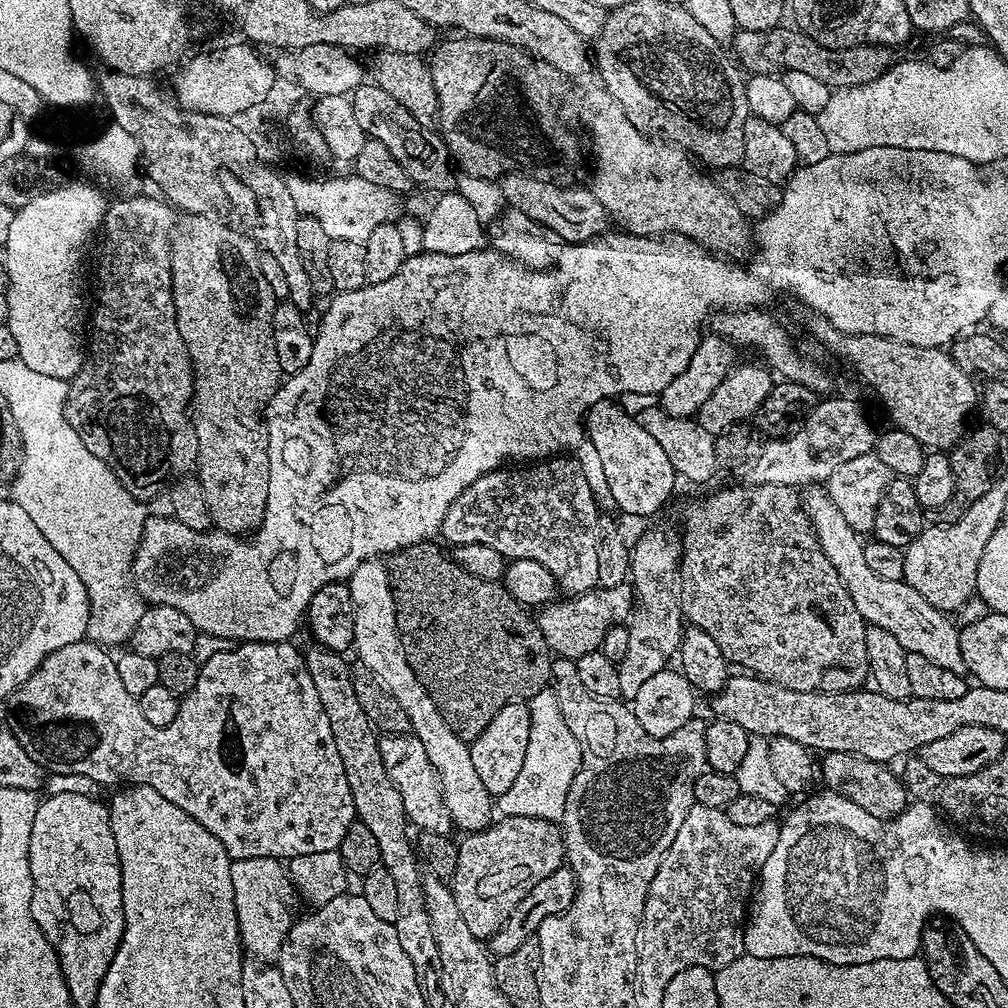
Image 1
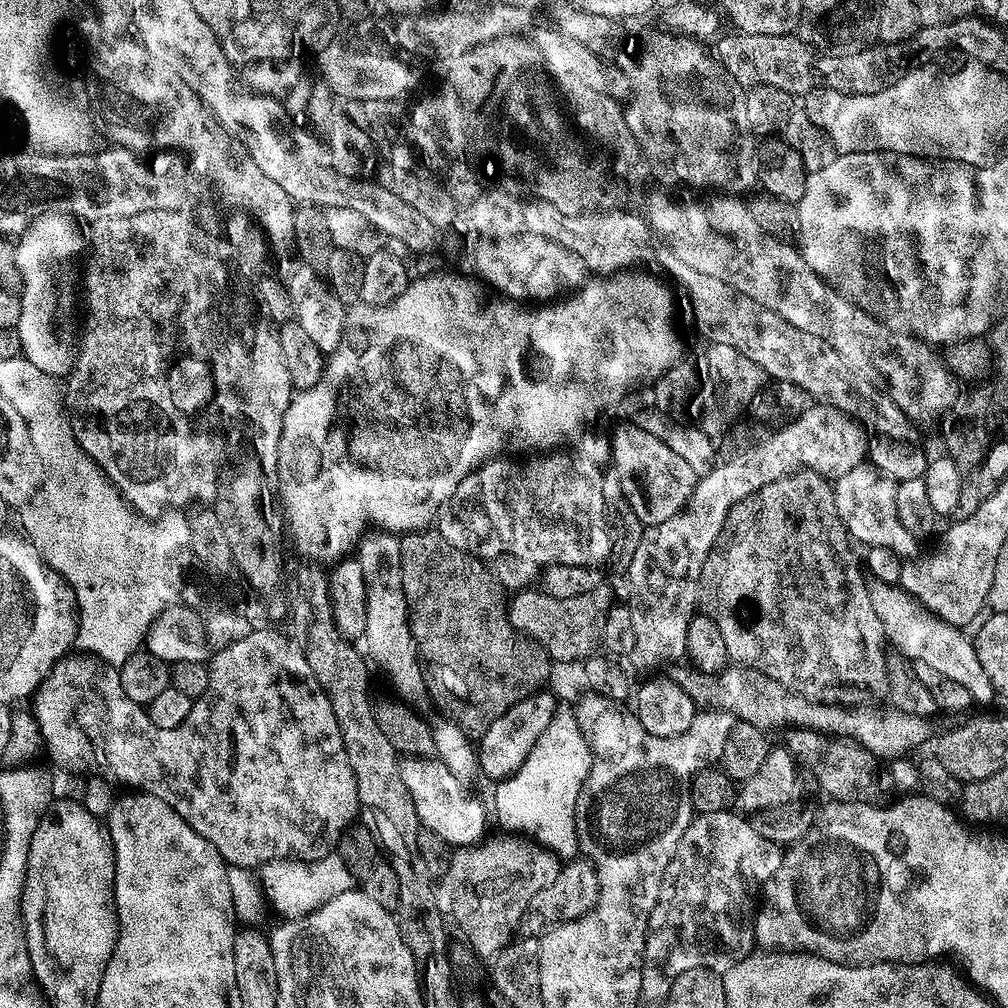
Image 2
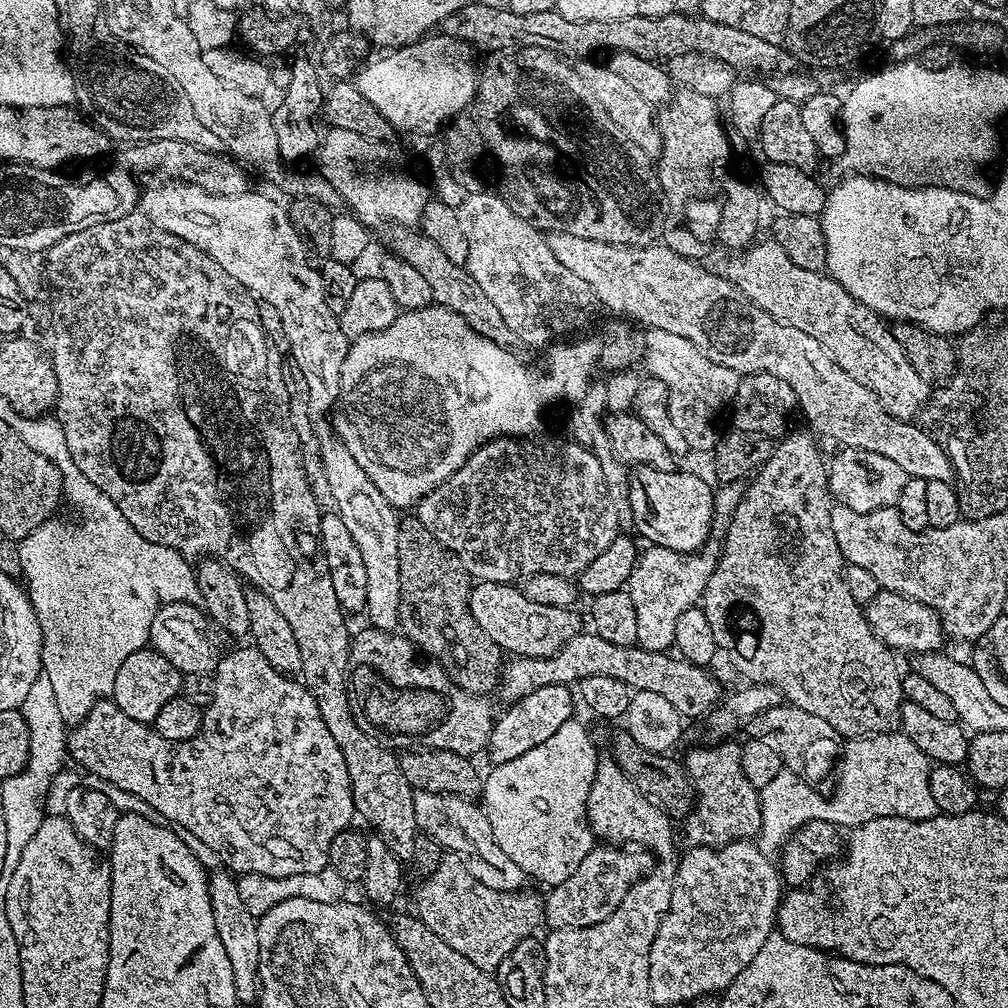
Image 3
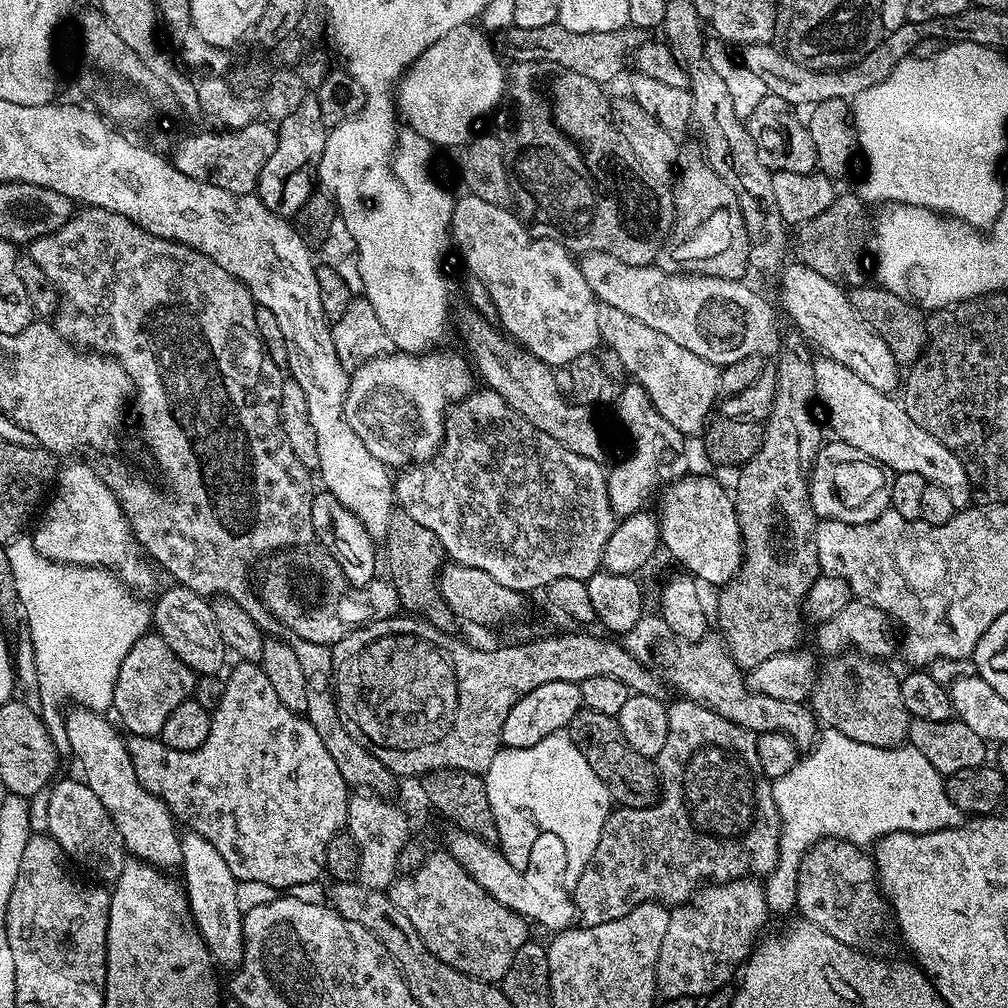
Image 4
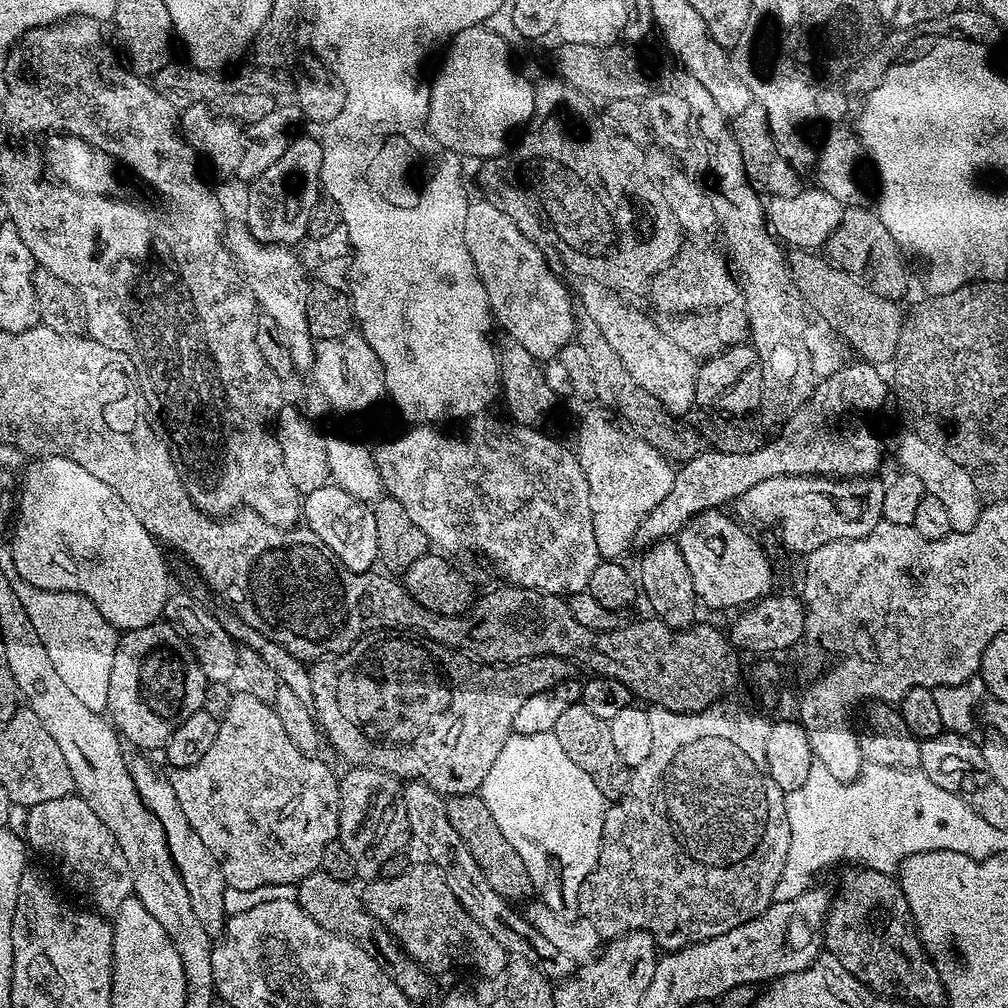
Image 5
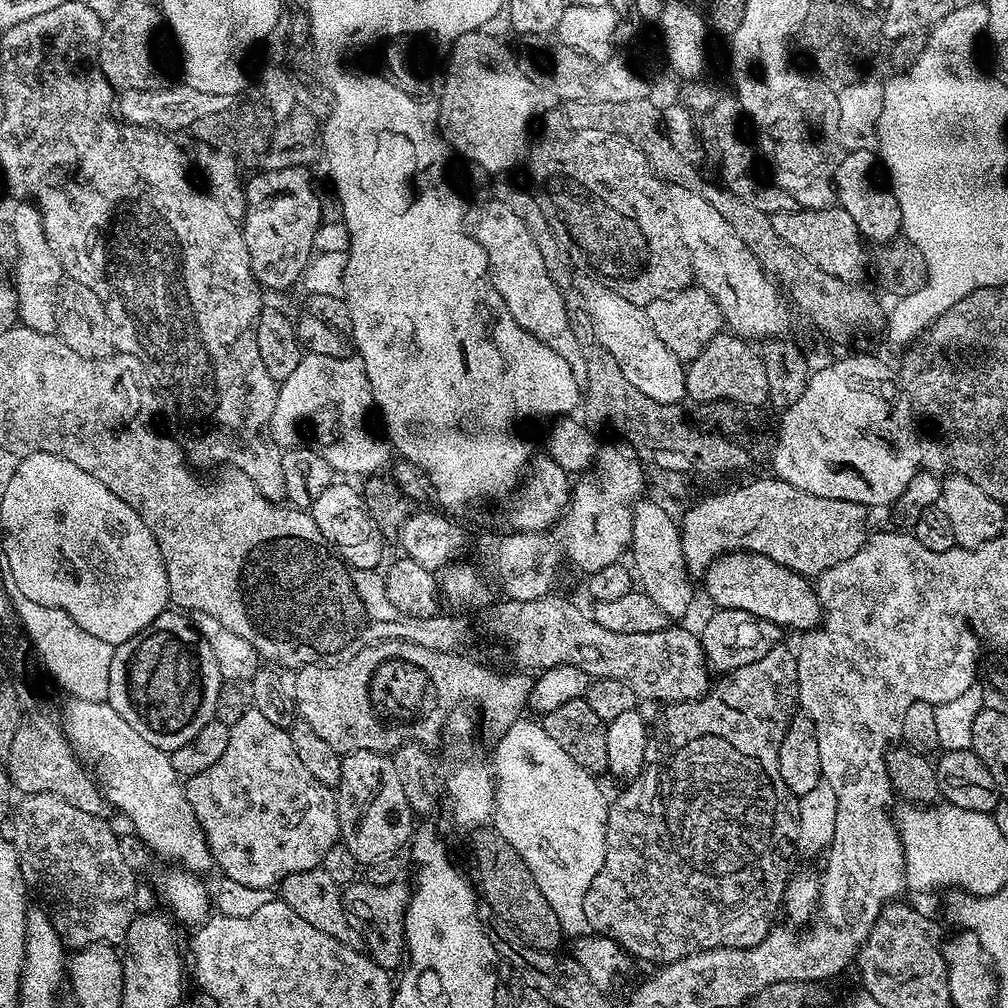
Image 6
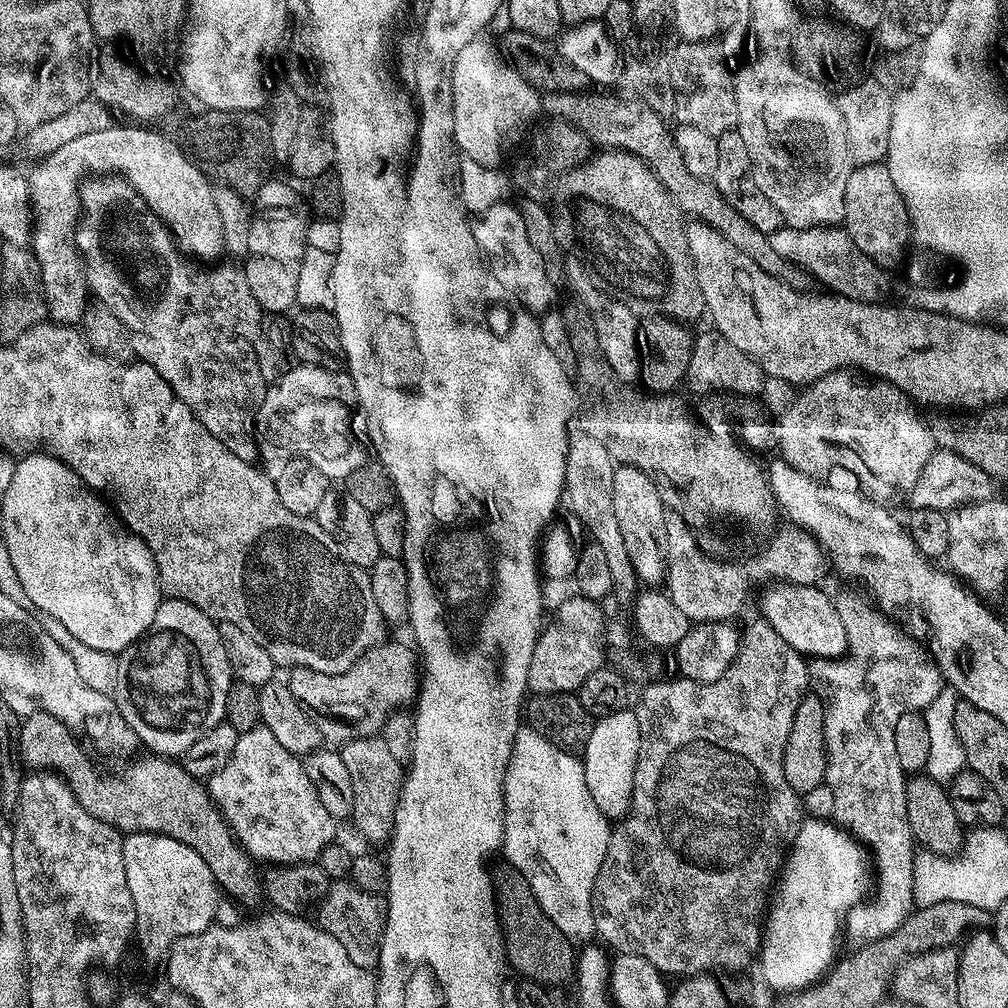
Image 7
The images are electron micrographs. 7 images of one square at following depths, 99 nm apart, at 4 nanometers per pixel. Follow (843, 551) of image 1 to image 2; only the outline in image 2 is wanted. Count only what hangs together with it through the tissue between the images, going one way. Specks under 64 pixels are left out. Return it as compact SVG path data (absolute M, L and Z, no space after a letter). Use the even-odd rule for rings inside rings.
M879 582L871 585L868 596L866 592L867 607L872 608L878 616L878 622L882 622L884 639L889 645L892 644L897 653L909 662L925 664L932 669L938 670L942 678L950 678L962 690L966 690L973 701L984 704L991 696L994 696L992 684L986 678L982 670L982 664L978 662L978 656L971 639L963 635L961 629L954 625L937 619L936 616L921 610L909 597L904 589L895 584L882 584Z

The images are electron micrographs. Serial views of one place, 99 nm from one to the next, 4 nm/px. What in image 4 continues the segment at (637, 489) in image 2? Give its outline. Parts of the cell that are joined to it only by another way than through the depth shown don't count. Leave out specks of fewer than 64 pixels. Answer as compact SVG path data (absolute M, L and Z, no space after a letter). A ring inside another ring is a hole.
M689 474L680 480L667 485L659 493L660 512L658 519L660 526L660 544L663 551L668 551L685 573L691 574L697 581L705 580L708 584L723 586L729 584L736 577L736 571L744 561L744 543L740 540L740 527L738 526L738 514L736 513L736 501L716 480L708 476L695 476Z

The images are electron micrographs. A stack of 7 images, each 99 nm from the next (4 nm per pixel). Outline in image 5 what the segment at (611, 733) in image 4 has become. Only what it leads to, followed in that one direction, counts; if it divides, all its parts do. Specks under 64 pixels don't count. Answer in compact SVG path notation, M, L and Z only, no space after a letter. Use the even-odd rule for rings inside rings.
M573 702L566 710L562 710L554 731L558 742L562 742L562 750L566 750L572 761L590 774L605 801L615 802L624 795L628 788L630 769L626 762L622 762L622 754L618 754L618 749L614 747L614 737L610 734L607 720L586 710L584 704Z

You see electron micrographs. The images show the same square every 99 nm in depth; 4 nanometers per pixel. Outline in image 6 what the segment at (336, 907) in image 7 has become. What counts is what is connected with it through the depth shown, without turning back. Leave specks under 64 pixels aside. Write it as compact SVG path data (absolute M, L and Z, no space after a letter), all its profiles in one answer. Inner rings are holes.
M353 882L343 889L342 895L349 917L362 929L362 940L366 945L367 955L371 956L378 966L389 970L399 969L406 956L404 911L408 908L410 899L409 885L407 888L404 882L397 882L390 886Z

